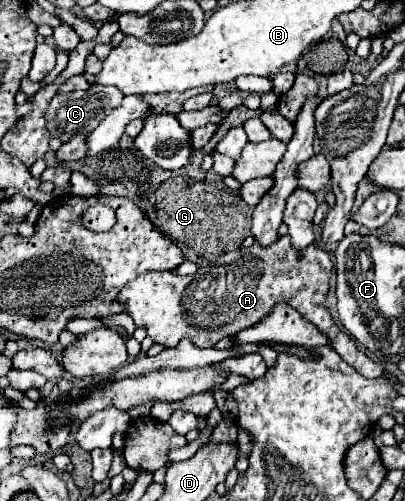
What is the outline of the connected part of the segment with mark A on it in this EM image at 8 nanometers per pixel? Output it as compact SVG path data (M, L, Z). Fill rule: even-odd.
M286 235L268 247L254 241L250 247L226 251L220 259L200 267L194 275L180 277L172 271L142 273L126 283L126 287L118 293L118 303L122 303L124 313L134 319L136 327L144 327L148 331L148 337L154 343L176 347L180 339L190 339L202 349L214 347L222 337L236 335L242 329L260 323L278 303L286 303L318 327L328 337L332 349L360 375L380 377L384 375L384 367L364 355L358 345L332 321L326 307L332 267L330 255L322 247L310 245L296 251ZM222 293L226 295L226 301L222 301Z

